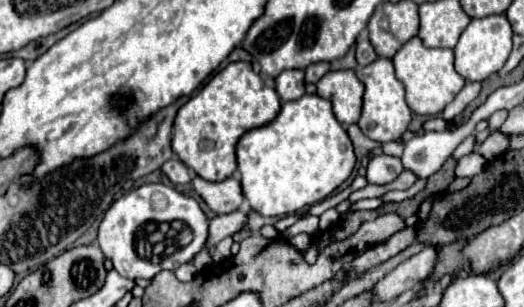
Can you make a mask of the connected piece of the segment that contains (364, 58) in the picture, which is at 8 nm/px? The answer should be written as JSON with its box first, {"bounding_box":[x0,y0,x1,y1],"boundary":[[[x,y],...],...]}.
{"bounding_box":[356,40,378,66],"boundary":[[[358,40],[356,42],[356,62],[360,64],[360,66],[368,66],[370,62],[374,62],[378,56],[376,56],[376,52],[374,52],[374,48],[372,48],[372,44],[368,42],[368,40]]]}

